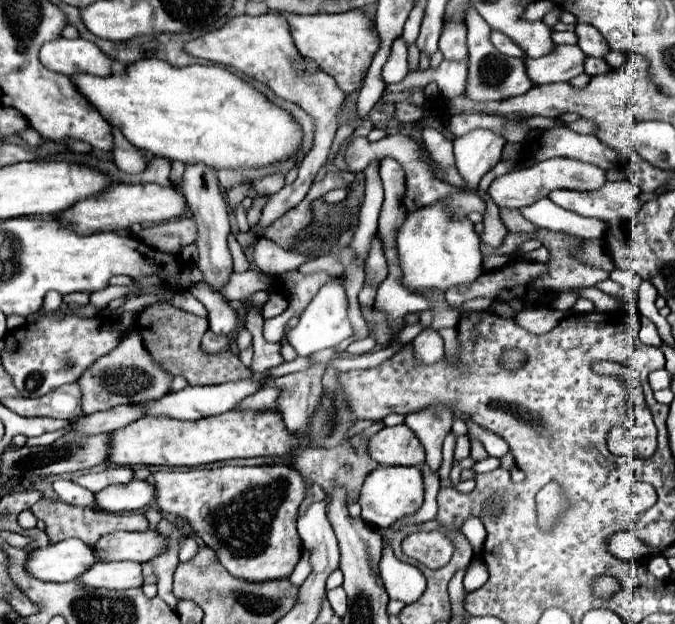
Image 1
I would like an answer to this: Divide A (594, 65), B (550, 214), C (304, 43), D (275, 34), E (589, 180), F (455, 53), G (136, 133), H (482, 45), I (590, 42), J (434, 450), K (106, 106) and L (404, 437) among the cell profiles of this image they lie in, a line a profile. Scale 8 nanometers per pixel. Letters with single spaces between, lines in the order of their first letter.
A
B
C
D
E
F
G K
H
I
J
L

